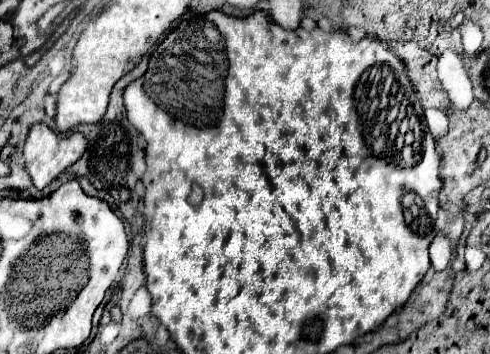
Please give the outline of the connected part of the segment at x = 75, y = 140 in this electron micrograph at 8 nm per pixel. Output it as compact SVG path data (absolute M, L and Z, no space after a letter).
M44 123L32 125L26 135L26 143L24 143L24 161L26 161L26 171L34 187L44 189L66 167L70 167L72 163L76 163L76 159L80 159L80 155L84 153L84 147L86 147L86 139L80 133L54 133Z

